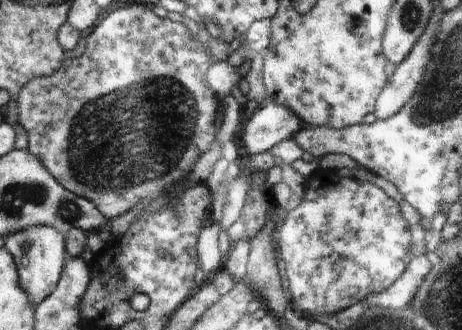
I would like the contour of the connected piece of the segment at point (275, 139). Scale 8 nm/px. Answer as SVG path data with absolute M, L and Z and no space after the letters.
M266 101L244 123L244 147L250 155L268 152L284 139L293 138L303 127L301 119L290 109Z

